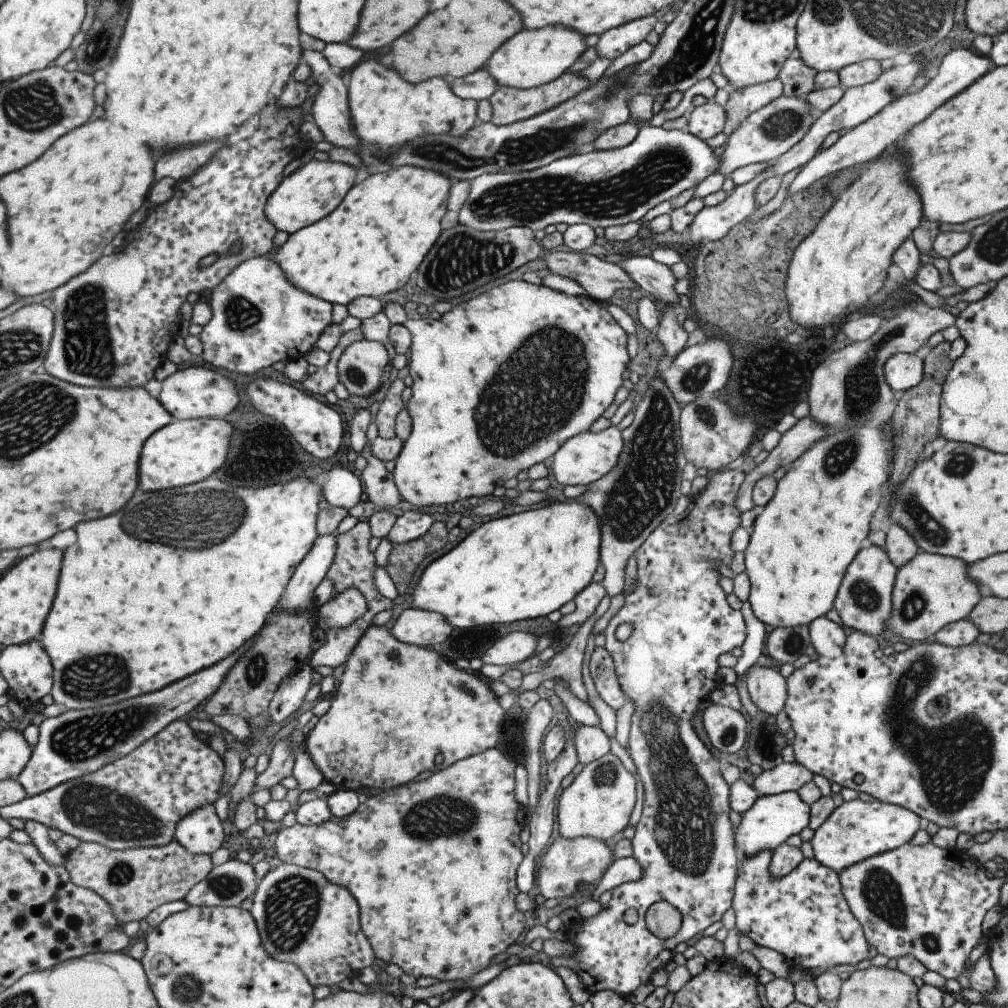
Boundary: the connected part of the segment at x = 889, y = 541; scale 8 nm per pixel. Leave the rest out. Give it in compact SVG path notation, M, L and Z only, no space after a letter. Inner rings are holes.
M892 522L885 534L883 550L887 554L891 565L895 566L895 569L908 564L919 552L918 547L907 535L907 532L900 525Z

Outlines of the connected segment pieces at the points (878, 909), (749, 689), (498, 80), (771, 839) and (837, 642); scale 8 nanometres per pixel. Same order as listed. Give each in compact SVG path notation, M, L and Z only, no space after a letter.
M929 842L923 846L911 846L911 844L903 844L894 850L883 852L882 854L867 858L862 862L853 864L838 873L840 881L840 892L851 912L851 915L859 922L865 941L869 946L873 946L875 950L888 959L900 958L906 955L913 956L927 971L933 971L943 979L955 979L964 974L965 960L969 953L978 944L981 937L981 922L985 913L993 906L998 904L998 893L1003 884L1003 878L987 878L984 868L980 866L974 859L967 856L967 851L958 851L957 849L942 850Z
M751 666L744 676L746 692L753 704L763 713L776 716L784 710L786 680L777 670L765 666Z
M553 24L535 30L522 28L509 38L483 66L498 87L529 89L553 81L564 73L586 50L584 38L563 24Z
M795 791L773 795L759 795L753 805L743 812L734 830L734 847L740 848L743 857L752 858L759 852L772 852L784 844L790 836L799 835L808 826L810 806L799 799Z
M818 617L807 626L810 644L819 657L835 659L842 656L846 638L842 627L825 617Z

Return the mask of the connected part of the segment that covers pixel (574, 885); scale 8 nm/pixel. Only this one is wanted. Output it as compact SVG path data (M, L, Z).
M557 837L549 848L538 857L535 874L535 885L539 889L539 894L544 899L564 899L575 895L581 884L595 884L600 880L610 864L613 862L611 847L603 841L590 838L578 837L575 839L565 839Z

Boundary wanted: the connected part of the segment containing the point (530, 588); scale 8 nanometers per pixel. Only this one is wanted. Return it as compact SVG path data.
M577 499L495 518L475 528L455 548L441 554L423 570L411 592L411 609L437 612L451 628L511 624L546 616L572 600L591 582L600 559L600 531L594 513Z

